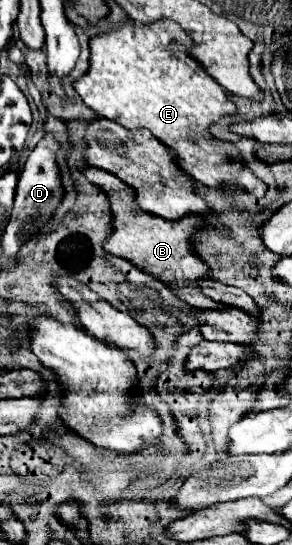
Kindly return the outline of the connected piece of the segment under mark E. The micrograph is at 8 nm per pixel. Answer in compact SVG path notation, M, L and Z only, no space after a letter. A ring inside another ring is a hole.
M128 19L116 23L112 31L92 35L88 45L90 67L72 87L94 113L116 119L116 123L134 131L148 129L152 137L170 149L174 163L204 185L216 187L220 181L232 179L250 195L258 199L264 197L266 185L250 171L242 169L238 161L228 161L222 155L220 143L206 137L210 123L234 113L234 103L230 103L226 91L214 79L208 79L204 69L192 61L188 55L192 41L184 35L180 25L172 19L158 19L146 25ZM172 37L180 41L178 47L170 45Z

